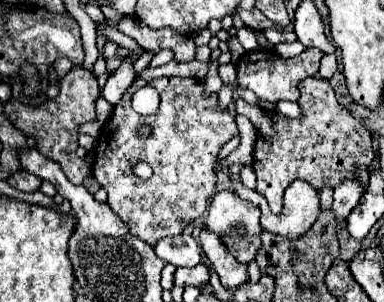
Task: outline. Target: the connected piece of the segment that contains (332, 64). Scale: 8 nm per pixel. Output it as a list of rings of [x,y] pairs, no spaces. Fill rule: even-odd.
[[[324,55],[322,61],[320,61],[318,75],[322,79],[330,79],[334,75],[334,71],[336,71],[336,55]]]

